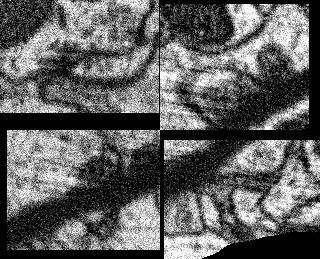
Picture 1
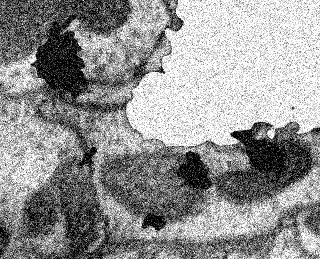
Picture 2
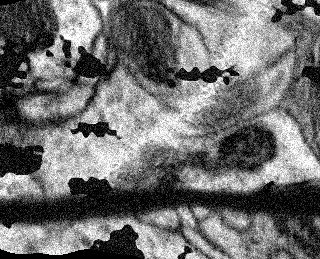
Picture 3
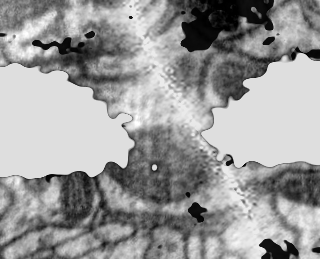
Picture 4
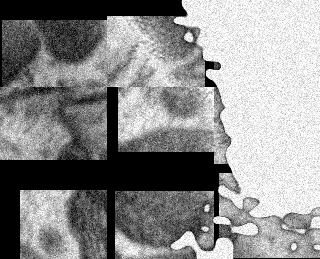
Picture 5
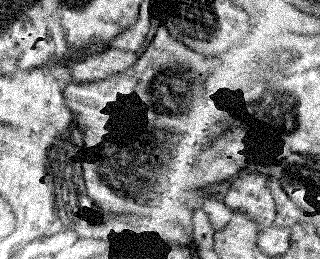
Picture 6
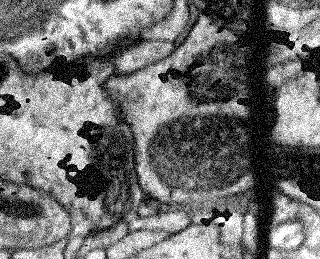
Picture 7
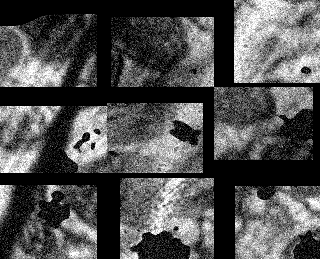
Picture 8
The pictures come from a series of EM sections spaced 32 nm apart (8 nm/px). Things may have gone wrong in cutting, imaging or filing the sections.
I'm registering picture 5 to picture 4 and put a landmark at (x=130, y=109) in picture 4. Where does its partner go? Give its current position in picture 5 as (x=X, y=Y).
(x=123, y=120)

